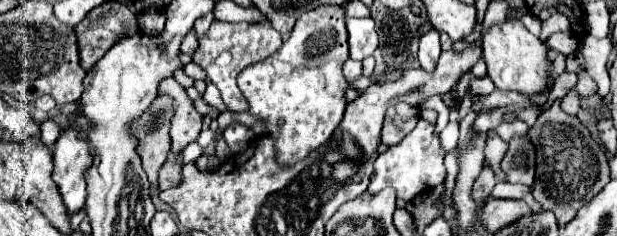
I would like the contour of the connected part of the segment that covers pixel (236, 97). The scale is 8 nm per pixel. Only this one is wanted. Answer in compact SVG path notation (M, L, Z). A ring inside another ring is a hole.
M214 19L208 33L198 41L198 49L194 53L194 63L198 63L208 79L220 89L220 95L226 103L226 107L230 111L246 111L248 109L248 103L244 101L244 95L240 93L238 85L236 85L236 77L238 73L256 63L256 61L262 61L266 59L268 55L272 55L280 43L282 43L282 35L270 25L270 23L262 23L262 25L248 25L248 23L224 23L224 21L218 21Z

